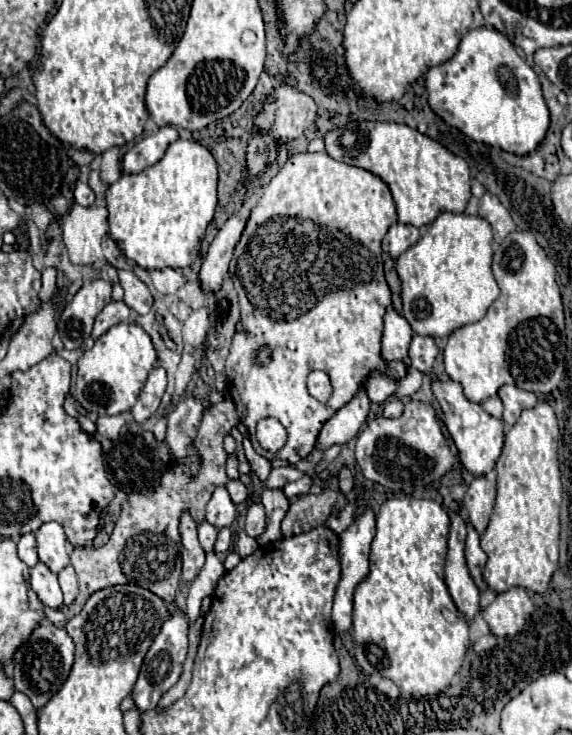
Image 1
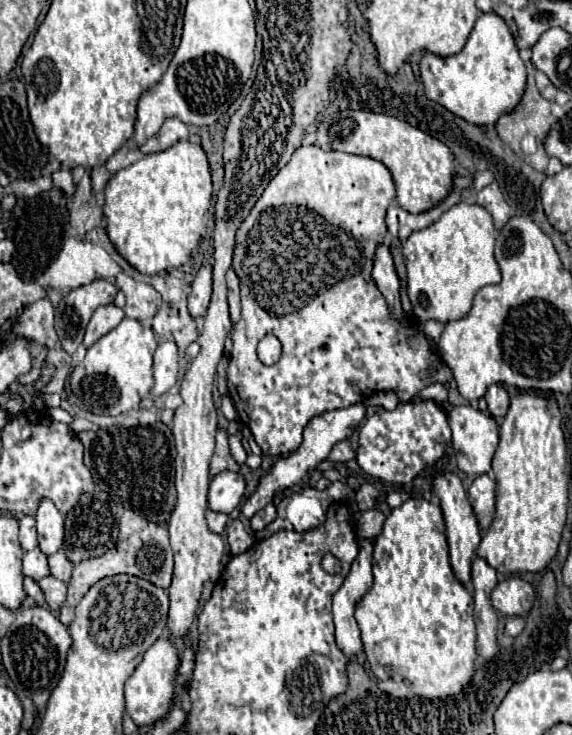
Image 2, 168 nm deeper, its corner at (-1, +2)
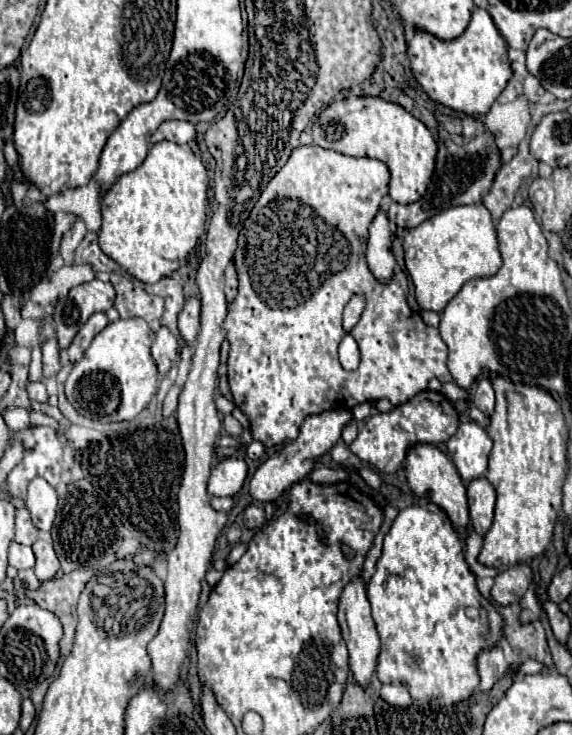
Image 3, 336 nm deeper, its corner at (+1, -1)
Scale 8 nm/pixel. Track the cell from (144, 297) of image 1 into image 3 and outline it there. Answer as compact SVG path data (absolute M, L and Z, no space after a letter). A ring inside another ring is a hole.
M111 273L111 285L117 291L115 307L121 315L121 319L133 319L141 317L147 323L161 319L163 315L163 299L157 295L149 295L141 287L133 285L127 277Z

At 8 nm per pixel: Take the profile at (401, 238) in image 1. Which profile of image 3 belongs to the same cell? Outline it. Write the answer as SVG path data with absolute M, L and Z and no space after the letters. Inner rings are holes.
M437 115L439 121L439 153L437 153L437 165L433 173L433 181L427 189L427 193L411 205L399 205L391 203L387 209L389 221L397 225L397 229L413 229L421 225L425 219L431 219L433 215L455 207L455 205L469 205L479 203L481 197L489 191L495 173L499 171L499 151L495 147L493 135L485 129L485 125L477 117L445 117Z

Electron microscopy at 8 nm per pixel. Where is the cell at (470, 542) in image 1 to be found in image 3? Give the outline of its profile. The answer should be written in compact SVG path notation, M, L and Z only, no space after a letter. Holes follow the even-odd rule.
M495 643L493 647L487 647L479 653L477 657L479 663L479 677L481 677L481 691L489 691L509 669L509 663L503 657L503 649L499 643Z

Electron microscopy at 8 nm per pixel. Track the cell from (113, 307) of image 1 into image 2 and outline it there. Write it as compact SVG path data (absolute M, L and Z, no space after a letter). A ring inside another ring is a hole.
M107 304L107 306L97 308L87 330L85 330L83 346L85 348L93 346L101 336L105 336L109 330L113 330L123 318L125 318L125 312L121 308L117 308L115 304Z

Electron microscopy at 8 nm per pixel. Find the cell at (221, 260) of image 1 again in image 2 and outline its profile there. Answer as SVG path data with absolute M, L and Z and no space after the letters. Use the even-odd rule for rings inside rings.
M203 266L191 284L189 294L189 314L193 318L201 318L207 312L207 304L211 298L211 266Z

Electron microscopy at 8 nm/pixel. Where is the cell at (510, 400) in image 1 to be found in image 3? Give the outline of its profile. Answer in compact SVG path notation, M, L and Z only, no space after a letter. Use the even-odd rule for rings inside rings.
M483 377L483 379L477 381L473 403L475 403L475 407L479 407L487 417L493 415L493 409L495 409L495 391L493 391L491 381L489 381L487 377Z

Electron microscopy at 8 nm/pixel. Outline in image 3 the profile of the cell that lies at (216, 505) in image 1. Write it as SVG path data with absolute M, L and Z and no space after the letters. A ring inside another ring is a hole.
M231 457L219 461L211 471L207 491L211 497L235 497L247 477L247 463L241 457Z

